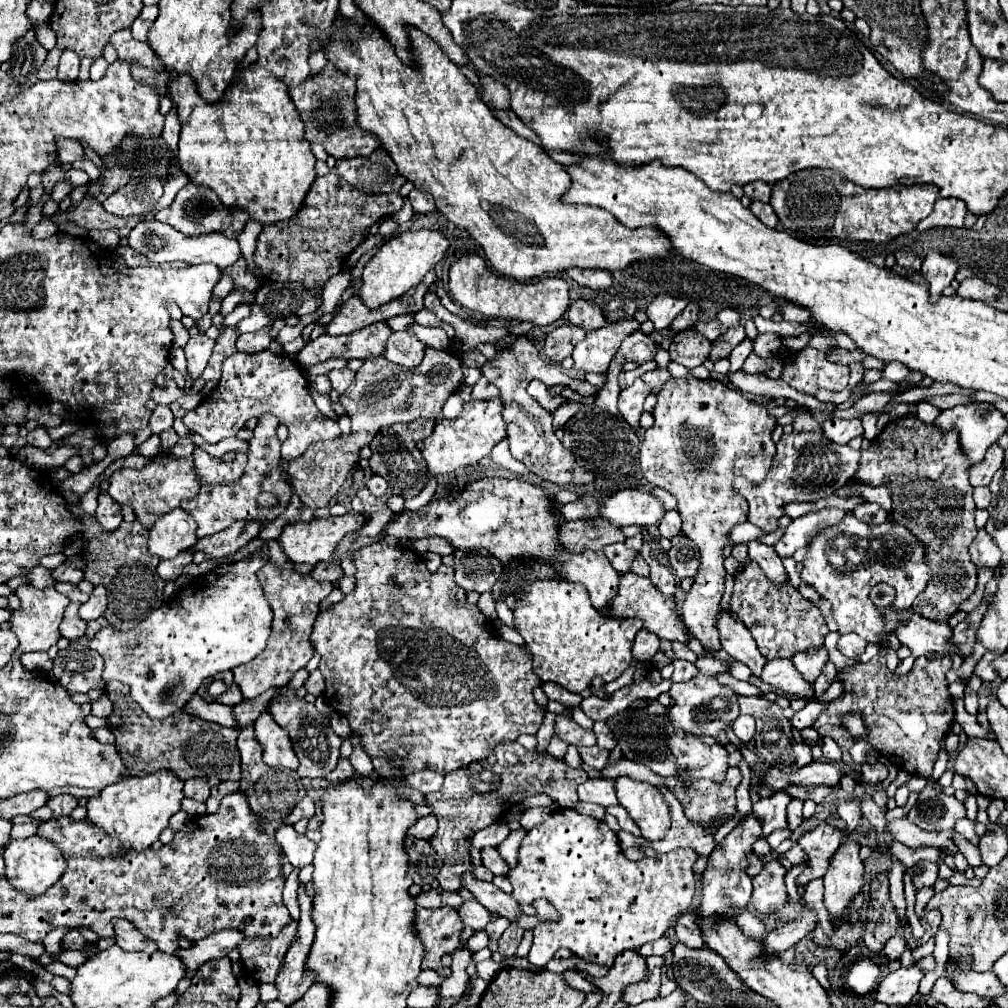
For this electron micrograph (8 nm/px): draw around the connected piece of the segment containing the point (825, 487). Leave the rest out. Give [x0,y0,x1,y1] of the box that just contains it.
[733,413,859,533]

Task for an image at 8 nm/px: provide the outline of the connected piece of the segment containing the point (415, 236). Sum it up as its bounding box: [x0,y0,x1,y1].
[361,229,449,309]

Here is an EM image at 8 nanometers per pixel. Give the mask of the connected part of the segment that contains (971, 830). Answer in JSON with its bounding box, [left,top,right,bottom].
[955,819,979,845]

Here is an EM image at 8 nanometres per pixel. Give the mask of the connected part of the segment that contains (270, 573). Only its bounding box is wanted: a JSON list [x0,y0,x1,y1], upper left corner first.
[233,565,333,699]

